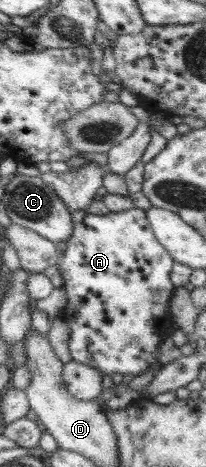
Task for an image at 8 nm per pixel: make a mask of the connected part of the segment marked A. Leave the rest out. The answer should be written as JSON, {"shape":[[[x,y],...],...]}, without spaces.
{"shape":[[[137,207],[129,210],[121,210],[119,212],[109,212],[105,215],[96,215],[87,212],[82,222],[75,223],[71,236],[65,241],[65,253],[61,257],[58,265],[58,270],[63,277],[63,290],[67,294],[67,304],[63,310],[63,317],[71,328],[70,337],[68,340],[69,350],[73,360],[81,362],[87,366],[91,366],[99,370],[104,375],[111,376],[112,373],[117,373],[128,378],[134,378],[151,367],[152,364],[157,363],[157,348],[159,344],[167,335],[168,329],[173,323],[172,316],[169,310],[169,300],[173,296],[175,286],[170,279],[173,263],[175,260],[159,244],[155,234],[151,230],[151,225],[147,220],[146,211]]]}

